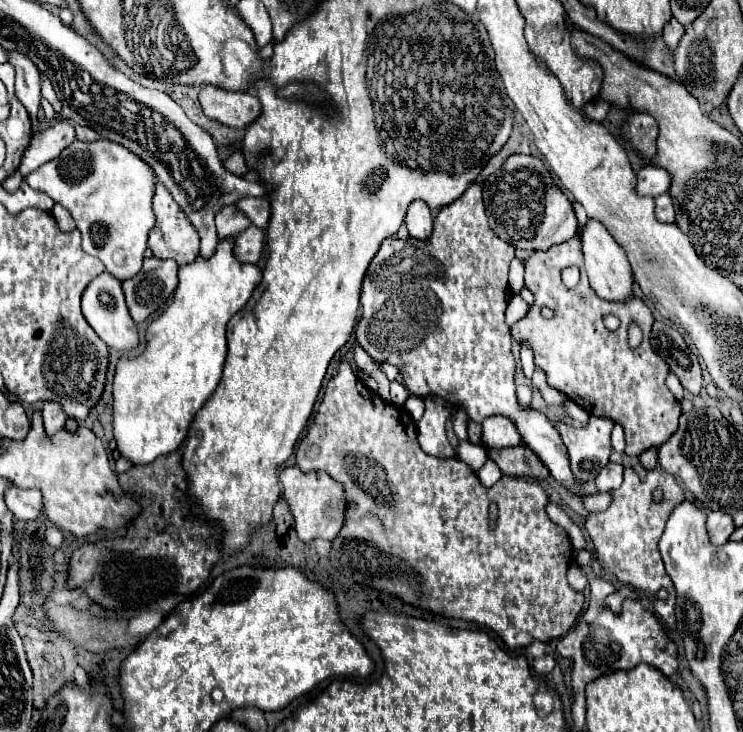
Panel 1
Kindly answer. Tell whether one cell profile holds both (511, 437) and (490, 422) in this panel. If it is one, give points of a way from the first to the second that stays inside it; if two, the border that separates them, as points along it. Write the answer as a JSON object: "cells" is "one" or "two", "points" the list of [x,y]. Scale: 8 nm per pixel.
{"cells":"one","points":[[500,433]]}

